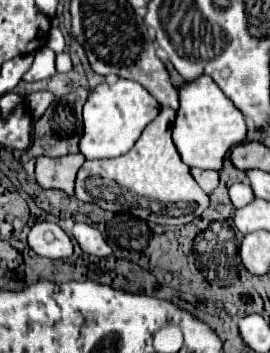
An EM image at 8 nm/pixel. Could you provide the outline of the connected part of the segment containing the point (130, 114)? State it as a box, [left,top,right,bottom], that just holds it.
[79,79,159,159]

